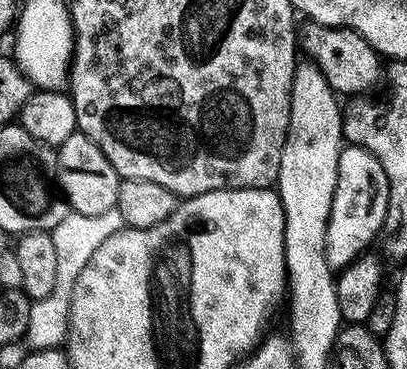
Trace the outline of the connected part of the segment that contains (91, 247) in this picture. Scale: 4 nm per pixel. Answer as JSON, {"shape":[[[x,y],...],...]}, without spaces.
{"shape":[[[106,210],[105,213],[89,217],[88,214],[71,212],[66,215],[52,231],[54,244],[57,248],[56,284],[48,297],[32,302],[29,315],[29,329],[25,341],[32,350],[45,348],[60,348],[65,342],[68,331],[68,319],[71,312],[73,288],[77,278],[89,263],[89,258],[101,247],[101,242],[107,240],[113,233],[124,230],[126,223],[121,211]]]}

